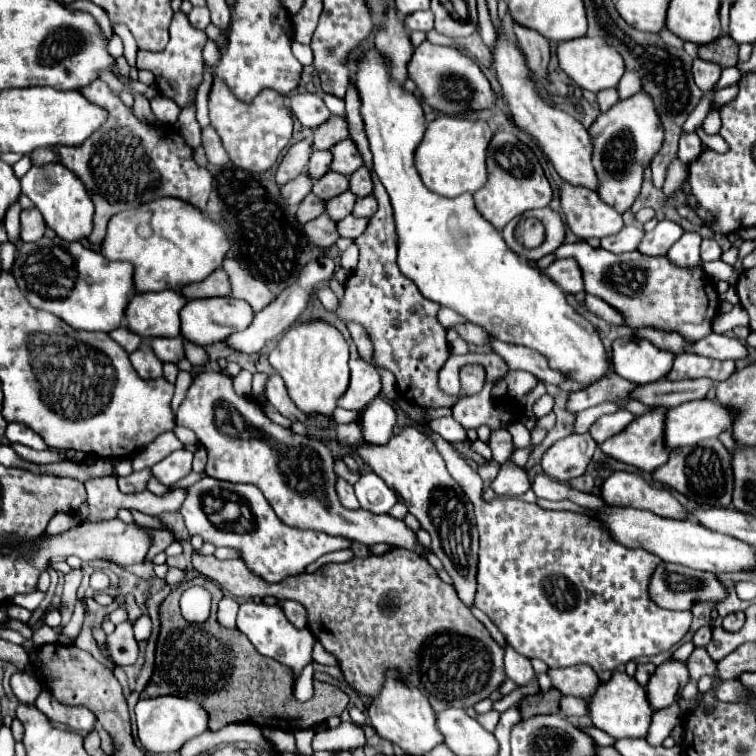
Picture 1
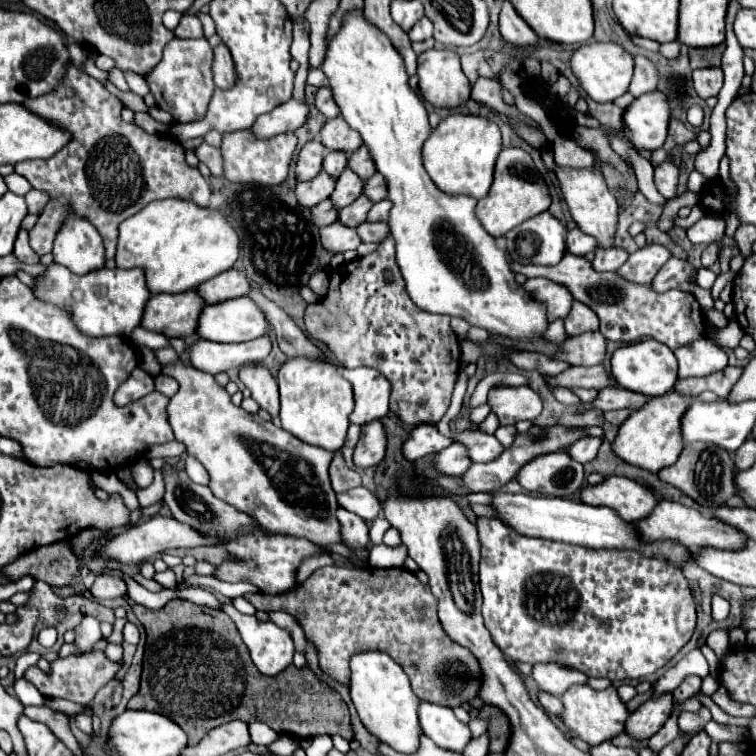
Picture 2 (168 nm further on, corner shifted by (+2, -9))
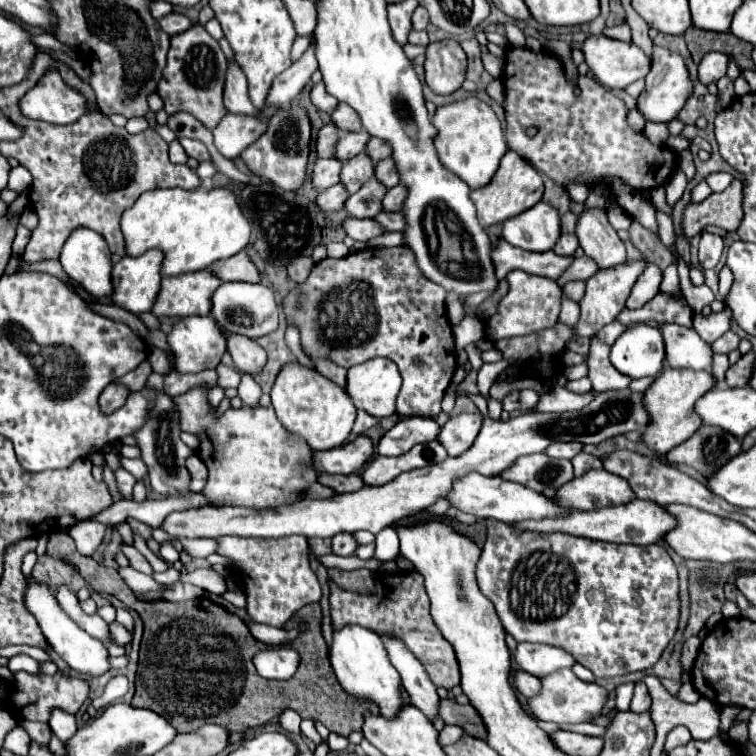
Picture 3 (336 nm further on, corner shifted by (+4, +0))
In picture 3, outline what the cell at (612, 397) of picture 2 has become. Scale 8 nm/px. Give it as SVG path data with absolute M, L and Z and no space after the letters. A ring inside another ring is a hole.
M552 386L552 390L544 392L538 400L538 404L532 410L538 412L570 412L570 410L582 410L590 404L594 398L594 392L586 394L574 394L562 386Z

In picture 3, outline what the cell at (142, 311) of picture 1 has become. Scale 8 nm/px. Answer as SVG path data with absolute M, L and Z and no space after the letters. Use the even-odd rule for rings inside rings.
M190 272L162 278L158 300L152 308L154 316L206 316L212 308L212 294L220 286L218 278L204 272Z

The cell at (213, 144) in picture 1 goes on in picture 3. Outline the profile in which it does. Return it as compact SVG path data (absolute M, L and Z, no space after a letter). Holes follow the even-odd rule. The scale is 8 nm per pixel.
M178 138L178 142L182 144L182 148L186 150L186 154L190 158L196 158L198 162L202 160L210 160L210 154L206 150L206 146L200 140L192 140L192 138Z

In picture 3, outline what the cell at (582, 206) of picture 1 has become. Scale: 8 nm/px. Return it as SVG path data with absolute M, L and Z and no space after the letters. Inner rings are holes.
M562 234L556 246L552 248L558 256L572 256L574 250L578 248L578 238L574 234Z

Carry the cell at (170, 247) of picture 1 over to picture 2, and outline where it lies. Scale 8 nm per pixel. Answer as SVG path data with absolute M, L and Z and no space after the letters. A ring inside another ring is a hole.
M162 199L162 201L152 201L134 217L120 223L116 267L120 269L142 267L150 293L184 293L188 289L196 289L200 283L230 269L238 259L238 245L240 239L236 231L220 211L202 209L192 201L184 201L184 199Z

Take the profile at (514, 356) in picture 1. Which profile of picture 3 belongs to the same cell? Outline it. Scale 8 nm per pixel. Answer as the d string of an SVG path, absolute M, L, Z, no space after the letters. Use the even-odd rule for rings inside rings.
M598 338L592 340L590 344L590 358L588 358L588 366L590 366L590 382L594 392L604 392L604 390L622 390L628 388L628 384L632 382L630 376L620 374L608 360L610 354L610 346L606 346L604 342L600 342Z

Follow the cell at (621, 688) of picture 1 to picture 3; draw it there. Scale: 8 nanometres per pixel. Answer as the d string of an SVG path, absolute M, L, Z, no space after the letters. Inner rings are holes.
M558 670L554 674L546 674L540 678L542 690L528 700L528 710L538 720L548 720L556 724L578 724L588 722L590 718L596 718L606 704L606 690L602 686L582 682L578 676L574 676L572 670Z

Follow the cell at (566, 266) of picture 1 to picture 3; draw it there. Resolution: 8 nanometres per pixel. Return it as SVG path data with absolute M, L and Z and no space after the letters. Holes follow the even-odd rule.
M512 270L506 276L508 282L508 292L502 296L498 302L496 314L484 320L484 338L490 342L502 340L502 338L512 338L512 336L526 336L544 328L550 328L556 324L558 314L560 314L560 298L562 290L560 286L544 276L532 276L526 274L524 270Z

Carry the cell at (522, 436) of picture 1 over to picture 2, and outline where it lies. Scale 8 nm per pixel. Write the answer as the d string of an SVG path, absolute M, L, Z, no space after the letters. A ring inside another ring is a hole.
M502 425L502 427L498 427L496 429L496 439L504 445L504 447L510 447L512 443L514 443L514 439L516 439L516 427L514 425Z

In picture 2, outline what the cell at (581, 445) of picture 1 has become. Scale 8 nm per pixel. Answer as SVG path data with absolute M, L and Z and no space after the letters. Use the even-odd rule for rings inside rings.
M556 451L556 455L542 455L526 463L518 473L518 483L534 493L568 497L582 487L584 467L568 453Z

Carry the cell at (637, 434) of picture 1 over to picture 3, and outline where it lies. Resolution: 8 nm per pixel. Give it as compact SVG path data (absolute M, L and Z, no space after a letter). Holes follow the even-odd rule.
M666 368L656 382L644 392L644 406L650 412L650 426L644 432L644 442L648 446L652 446L656 452L666 454L668 450L672 450L672 446L678 446L680 442L684 442L686 438L690 438L700 426L702 420L694 410L694 404L698 398L702 398L708 390L712 390L716 386L716 378L712 376L712 372L708 370L670 370Z

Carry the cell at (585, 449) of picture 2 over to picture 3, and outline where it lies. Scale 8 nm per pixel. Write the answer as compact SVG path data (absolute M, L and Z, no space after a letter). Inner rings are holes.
M556 442L554 446L550 446L544 454L550 458L566 458L572 460L584 446L578 442Z

